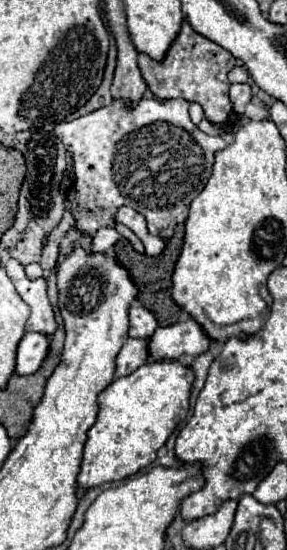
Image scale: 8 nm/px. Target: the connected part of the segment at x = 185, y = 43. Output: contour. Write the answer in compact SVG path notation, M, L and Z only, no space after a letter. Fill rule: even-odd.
M186 20L182 24L180 34L172 42L166 56L156 62L148 54L138 54L140 72L152 90L152 94L160 100L168 98L184 98L188 102L198 102L204 108L204 114L214 124L230 124L230 82L226 74L236 66L236 58L218 46L216 42L198 34Z

